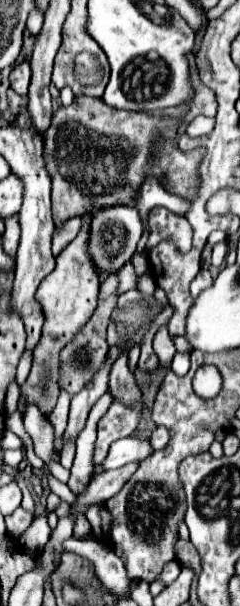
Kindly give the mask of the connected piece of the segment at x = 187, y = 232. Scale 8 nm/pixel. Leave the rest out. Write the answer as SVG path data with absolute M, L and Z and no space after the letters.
M154 207L148 215L150 223L150 237L148 237L148 247L158 245L160 241L172 241L182 253L190 251L192 247L192 227L188 221L164 207Z

